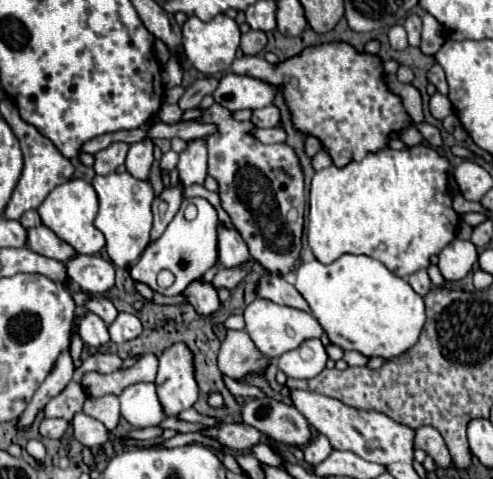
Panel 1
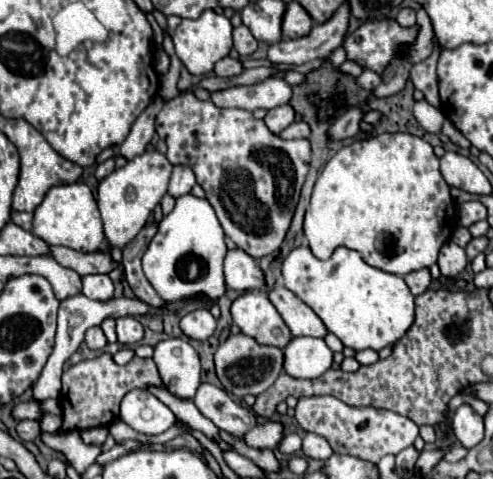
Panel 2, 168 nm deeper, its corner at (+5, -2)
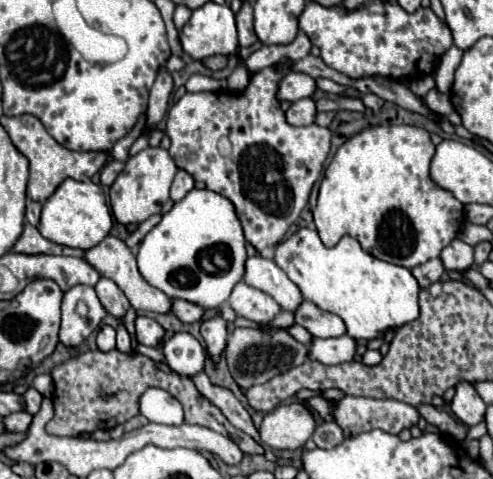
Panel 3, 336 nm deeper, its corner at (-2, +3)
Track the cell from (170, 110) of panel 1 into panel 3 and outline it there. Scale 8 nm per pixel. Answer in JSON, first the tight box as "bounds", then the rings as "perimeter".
{"bounds":[166,61,330,253],"perimeter":[[[286,61],[262,69],[250,77],[250,83],[242,93],[186,93],[170,107],[166,119],[166,133],[172,141],[170,157],[180,169],[192,173],[196,181],[204,181],[206,189],[232,201],[246,241],[260,253],[266,247],[278,245],[290,225],[298,219],[330,151],[330,131],[326,127],[292,127],[286,123],[280,101],[276,99],[278,81],[286,71]]]}

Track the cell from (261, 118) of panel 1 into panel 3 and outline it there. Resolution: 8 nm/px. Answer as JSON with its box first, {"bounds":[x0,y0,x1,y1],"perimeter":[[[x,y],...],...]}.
{"bounds":[286,97,316,125],"perimeter":[[[310,97],[294,101],[286,111],[286,121],[290,125],[312,125],[316,117],[316,105]]]}

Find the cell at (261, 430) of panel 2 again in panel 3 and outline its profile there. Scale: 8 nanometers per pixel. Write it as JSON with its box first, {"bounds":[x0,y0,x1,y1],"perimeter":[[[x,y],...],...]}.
{"bounds":[258,405,314,449],"perimeter":[[[280,405],[266,413],[258,429],[260,441],[272,449],[298,449],[314,431],[312,415],[300,405]]]}

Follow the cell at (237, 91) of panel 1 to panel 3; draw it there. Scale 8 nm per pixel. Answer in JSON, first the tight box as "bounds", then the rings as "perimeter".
{"bounds":[276,71,316,103],"perimeter":[[[290,71],[280,79],[276,95],[280,101],[292,103],[292,101],[298,101],[302,97],[310,97],[314,91],[316,91],[316,83],[310,75]]]}

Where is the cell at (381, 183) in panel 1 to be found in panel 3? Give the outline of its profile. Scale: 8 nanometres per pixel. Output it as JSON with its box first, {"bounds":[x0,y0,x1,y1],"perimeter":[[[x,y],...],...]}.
{"bounds":[314,125,464,267],"perimeter":[[[388,125],[364,129],[350,137],[334,155],[320,183],[318,205],[314,209],[314,223],[326,247],[334,247],[344,235],[360,241],[370,255],[400,265],[416,267],[440,255],[440,251],[458,235],[464,223],[464,205],[430,177],[430,161],[436,153],[430,133],[412,125]]]}

